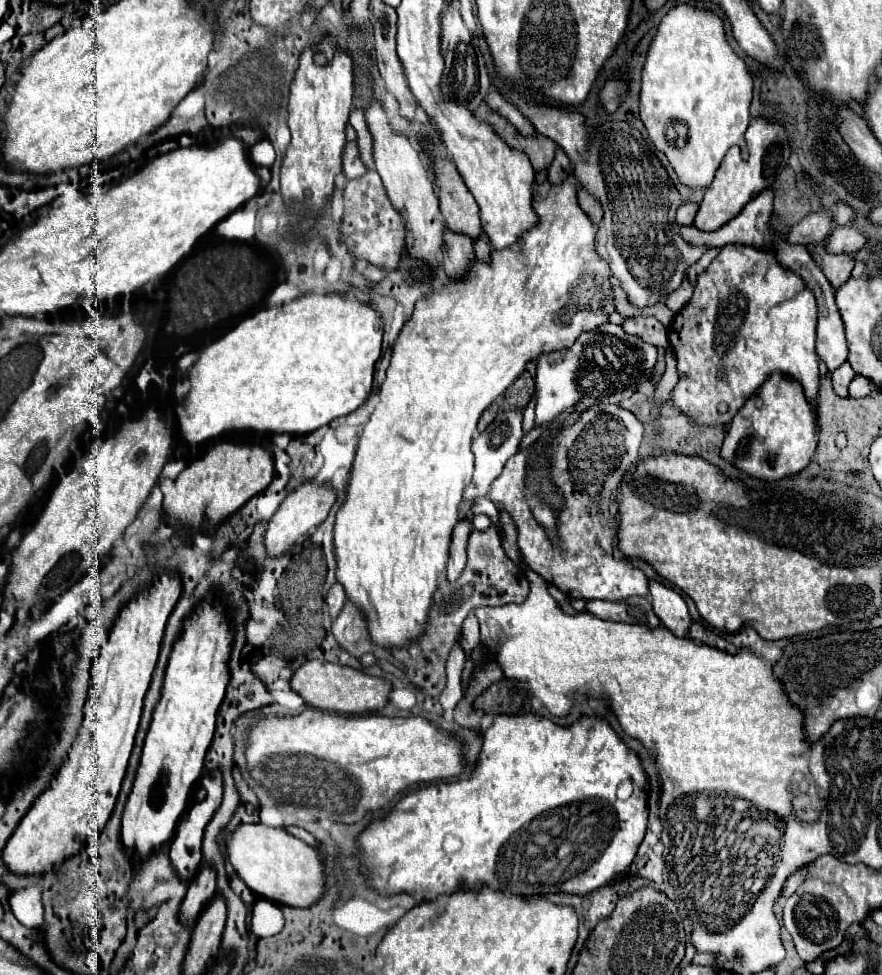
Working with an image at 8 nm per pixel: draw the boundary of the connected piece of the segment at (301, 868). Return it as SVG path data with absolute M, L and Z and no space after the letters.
M240 825L226 841L234 873L264 899L290 907L312 907L326 893L326 873L322 855L286 829L266 825Z

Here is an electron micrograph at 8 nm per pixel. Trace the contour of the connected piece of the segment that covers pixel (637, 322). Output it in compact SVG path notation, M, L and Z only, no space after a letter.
M632 317L622 327L626 333L644 337L644 341L648 341L656 347L668 345L668 329L660 321L656 321L654 317Z

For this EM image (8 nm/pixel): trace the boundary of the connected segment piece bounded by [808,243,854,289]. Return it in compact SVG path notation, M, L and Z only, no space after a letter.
M824 243L820 245L810 245L810 255L816 261L816 265L820 267L820 271L826 275L826 279L834 285L834 289L838 289L848 277L850 271L854 267L854 259L852 255L832 255L826 251Z

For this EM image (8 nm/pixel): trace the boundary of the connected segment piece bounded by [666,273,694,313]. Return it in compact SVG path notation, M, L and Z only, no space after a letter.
M685 273L680 287L678 287L678 289L674 289L674 291L670 293L670 297L666 299L668 309L672 309L674 313L678 313L682 307L686 307L686 305L688 305L690 297L692 297L692 291L694 291L694 288L689 283L688 275Z

